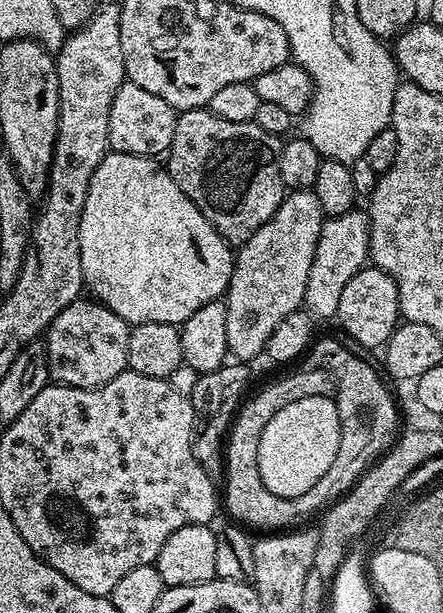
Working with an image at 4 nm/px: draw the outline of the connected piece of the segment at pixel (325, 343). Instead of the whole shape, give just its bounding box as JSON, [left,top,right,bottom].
[230,338,401,532]

